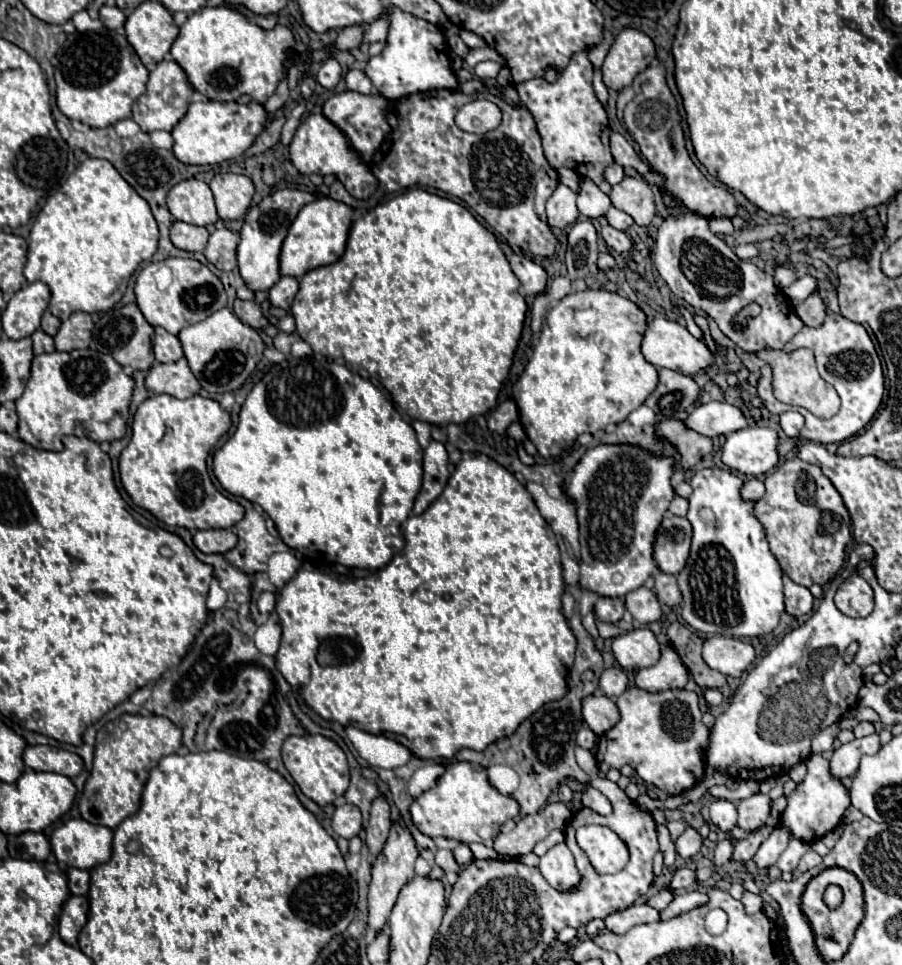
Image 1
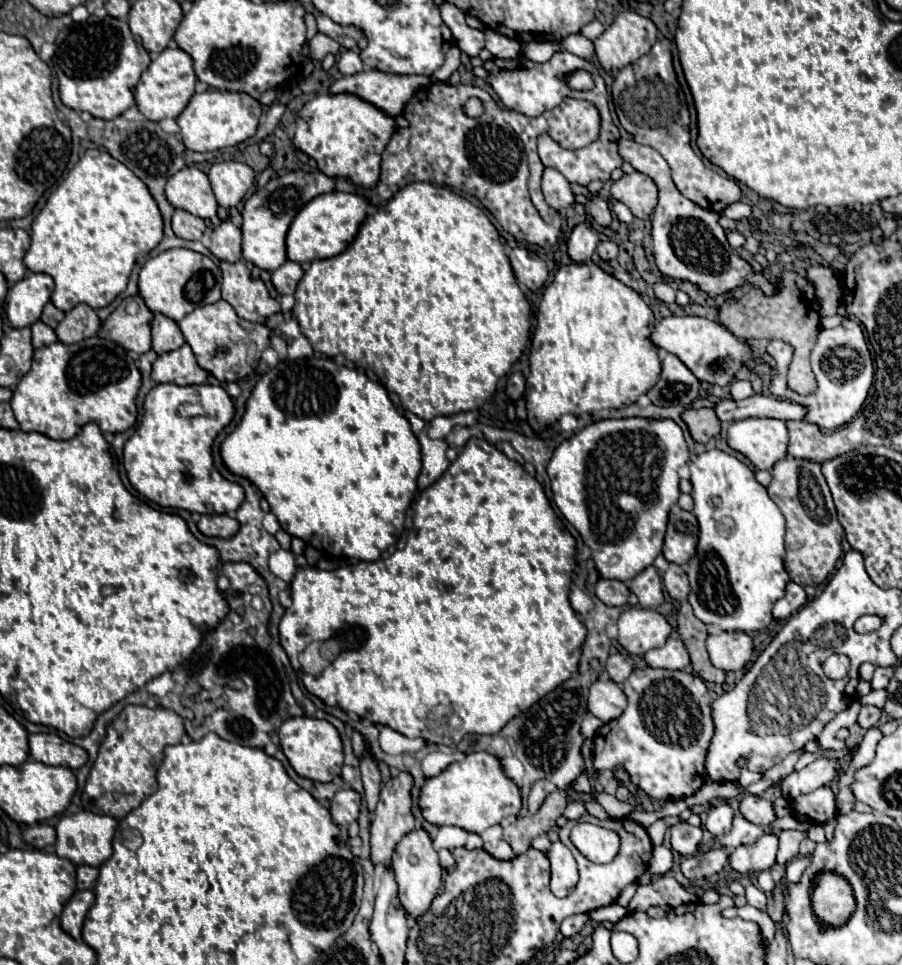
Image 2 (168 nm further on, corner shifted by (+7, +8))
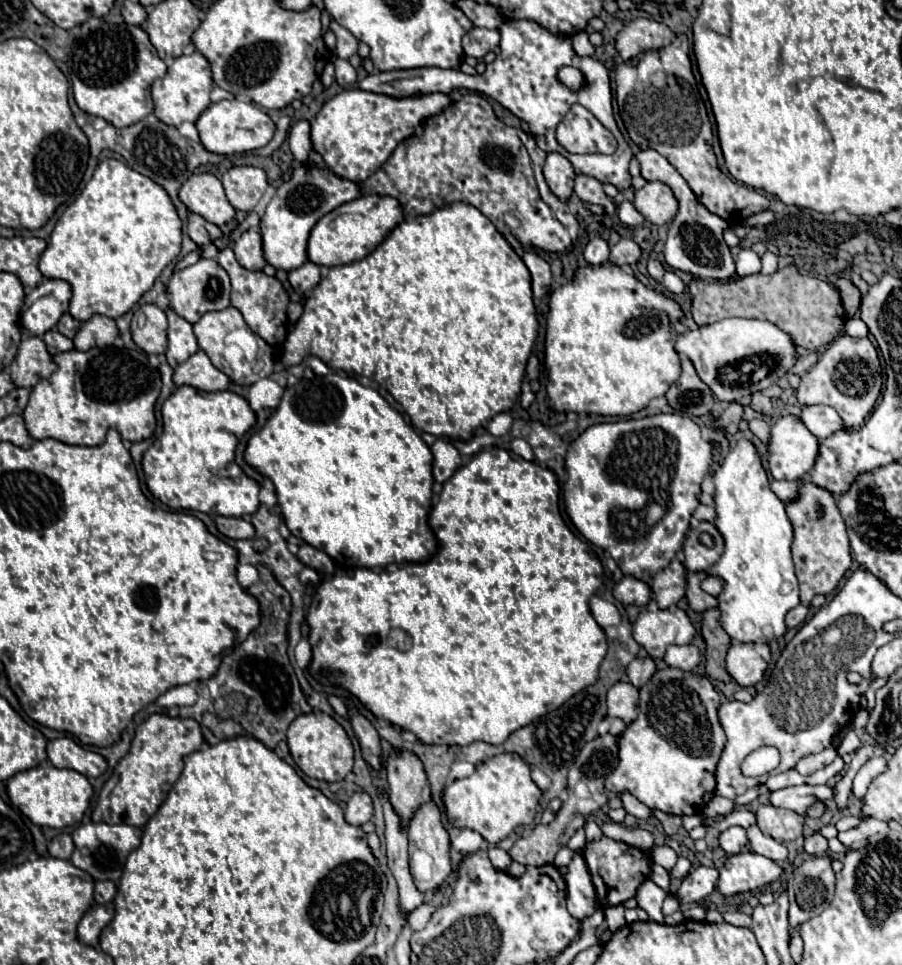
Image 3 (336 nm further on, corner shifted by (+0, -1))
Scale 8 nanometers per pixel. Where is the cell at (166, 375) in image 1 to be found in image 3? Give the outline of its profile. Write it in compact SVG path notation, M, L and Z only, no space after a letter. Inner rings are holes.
M197 351L185 363L175 367L173 383L177 387L191 385L199 391L223 391L229 387L227 375L223 375L219 369L215 369L203 351Z

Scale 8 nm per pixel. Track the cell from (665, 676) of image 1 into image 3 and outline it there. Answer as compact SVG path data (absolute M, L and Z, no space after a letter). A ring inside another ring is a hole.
M671 645L667 647L667 653L663 661L669 667L677 667L681 671L693 671L699 665L699 649L695 645Z

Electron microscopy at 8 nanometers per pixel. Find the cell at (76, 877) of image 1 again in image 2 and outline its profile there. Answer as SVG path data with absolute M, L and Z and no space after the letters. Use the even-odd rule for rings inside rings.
M78 866L76 868L76 888L78 890L94 890L98 878L98 868Z

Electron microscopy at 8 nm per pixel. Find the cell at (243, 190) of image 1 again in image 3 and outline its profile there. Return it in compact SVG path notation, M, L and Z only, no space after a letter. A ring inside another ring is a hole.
M231 167L223 173L221 183L233 209L249 213L267 189L267 175L259 167Z

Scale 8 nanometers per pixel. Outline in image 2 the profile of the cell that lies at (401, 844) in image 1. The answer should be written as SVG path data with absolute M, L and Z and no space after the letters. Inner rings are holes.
M398 772L398 776L392 776L380 790L380 800L378 800L376 810L372 812L372 828L370 828L372 860L376 864L382 862L388 866L400 838L416 828L416 820L412 814L412 794L410 794L412 784L414 784L414 778L408 772Z

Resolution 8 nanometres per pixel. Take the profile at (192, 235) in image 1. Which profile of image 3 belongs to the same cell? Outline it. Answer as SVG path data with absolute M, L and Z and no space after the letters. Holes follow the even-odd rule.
M189 213L187 233L199 247L205 247L205 245L209 245L209 243L213 243L215 239L221 237L221 229L217 225L207 223L203 217L199 217L195 213Z

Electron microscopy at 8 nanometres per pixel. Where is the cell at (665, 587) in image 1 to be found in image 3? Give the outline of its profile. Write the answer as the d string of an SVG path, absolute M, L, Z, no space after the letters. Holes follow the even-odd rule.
M703 571L699 573L687 573L687 591L685 591L685 599L687 599L687 605L693 609L693 611L707 611L711 607L715 607L715 597L711 597L709 593L705 593L701 589L701 581L705 579L707 575Z

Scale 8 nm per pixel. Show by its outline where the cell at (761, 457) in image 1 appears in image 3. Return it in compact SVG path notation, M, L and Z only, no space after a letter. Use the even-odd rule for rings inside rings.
M793 415L781 417L771 425L767 461L775 479L801 479L815 463L819 441Z

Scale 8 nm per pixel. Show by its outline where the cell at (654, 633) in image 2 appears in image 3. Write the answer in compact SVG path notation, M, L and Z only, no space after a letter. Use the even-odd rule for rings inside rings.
M669 607L669 609L659 609L655 613L651 611L641 611L639 617L633 623L633 639L649 653L649 657L653 659L661 659L665 655L665 649L669 645L687 645L693 641L695 635L695 627L691 625L689 617L685 615L683 609L679 607Z

